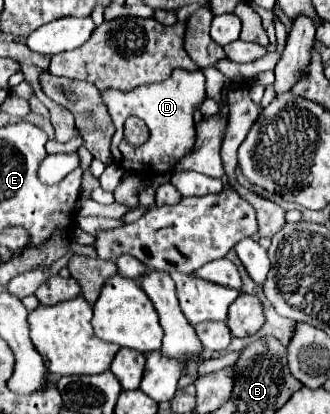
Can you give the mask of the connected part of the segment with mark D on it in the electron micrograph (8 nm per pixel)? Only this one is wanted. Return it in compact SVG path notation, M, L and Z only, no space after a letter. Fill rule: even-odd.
M175 69L173 75L167 81L155 83L155 85L141 85L139 89L133 89L131 93L115 93L109 89L109 93L101 93L103 101L111 113L111 119L117 127L113 135L113 161L121 165L123 169L131 173L141 175L165 175L173 171L173 165L191 153L195 143L195 127L193 127L193 111L201 107L205 101L205 77L203 71L183 71ZM137 115L143 119L149 127L149 139L141 147L127 145L127 139L123 135L125 119Z

